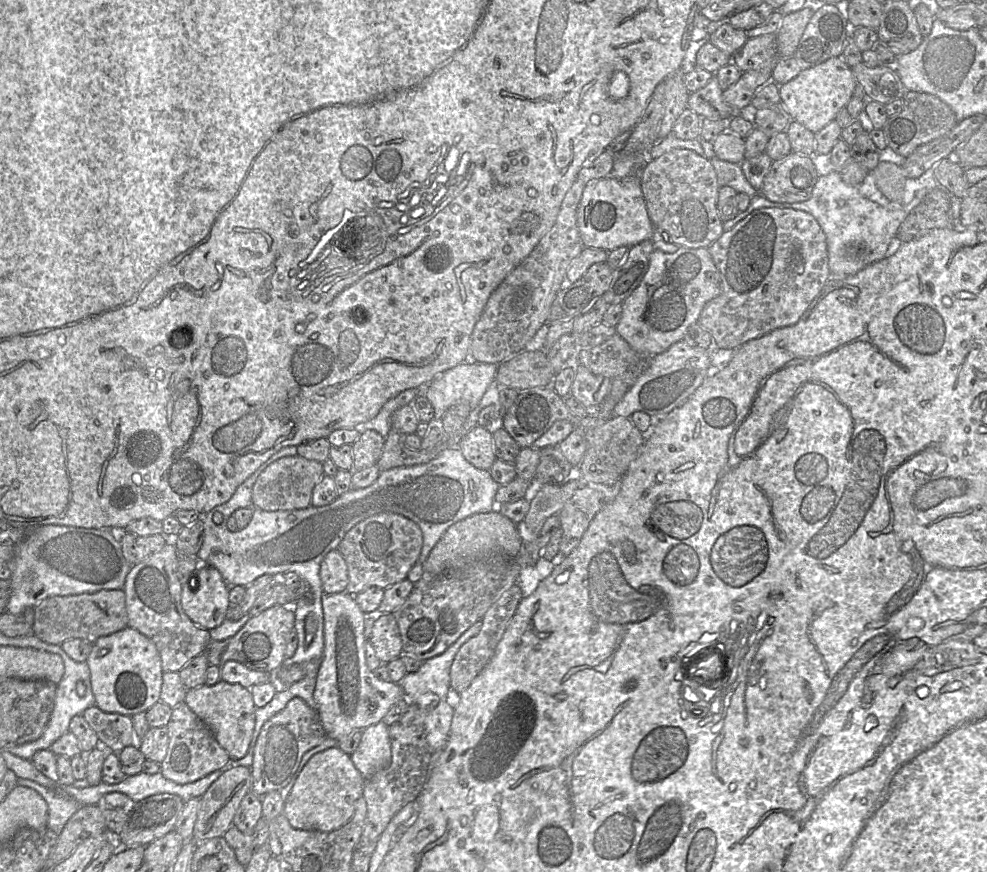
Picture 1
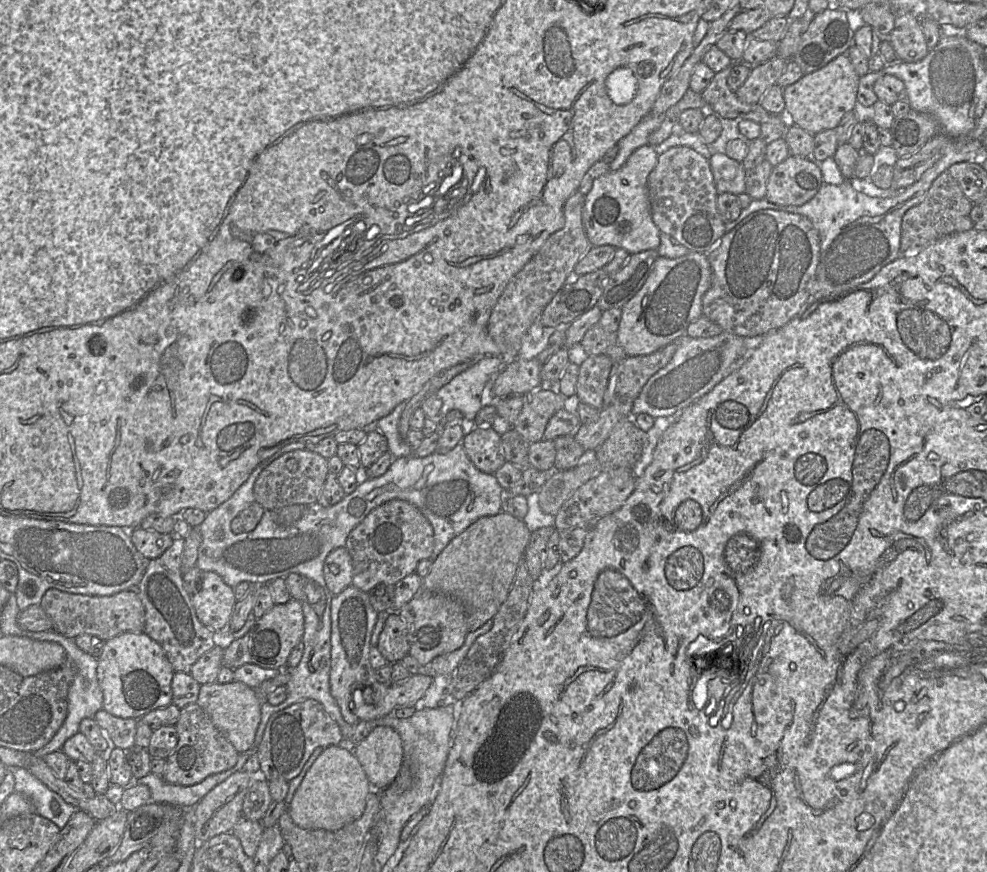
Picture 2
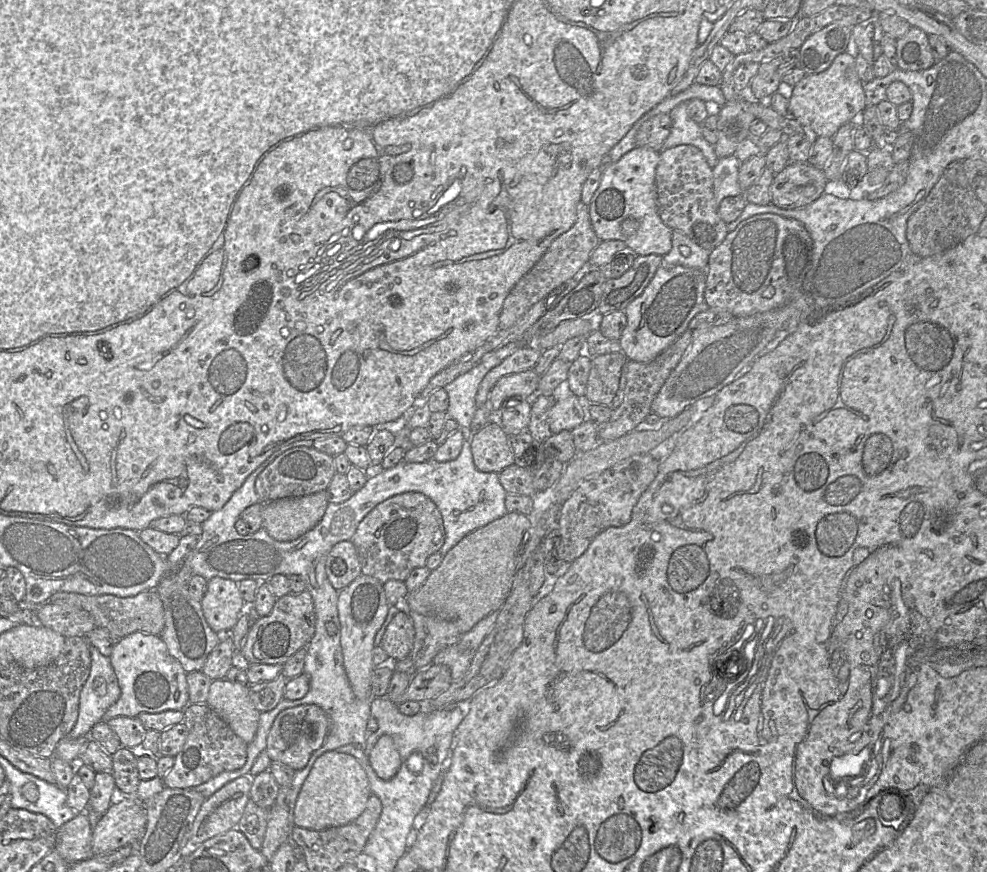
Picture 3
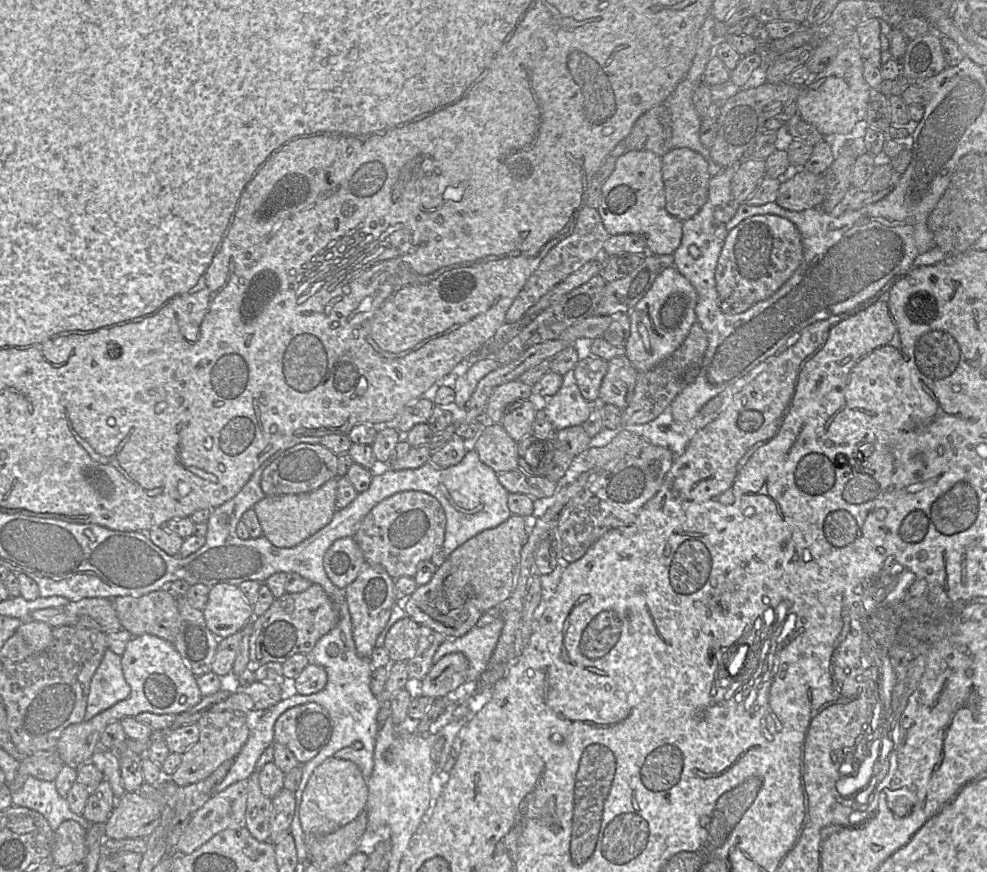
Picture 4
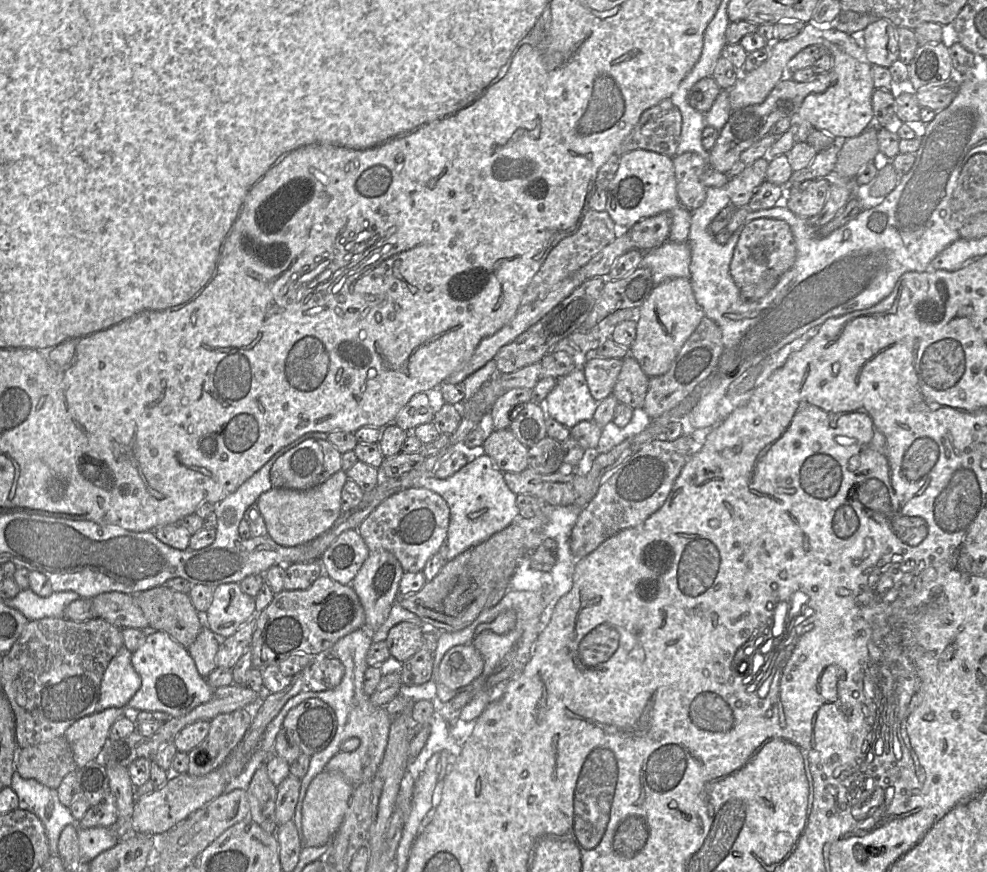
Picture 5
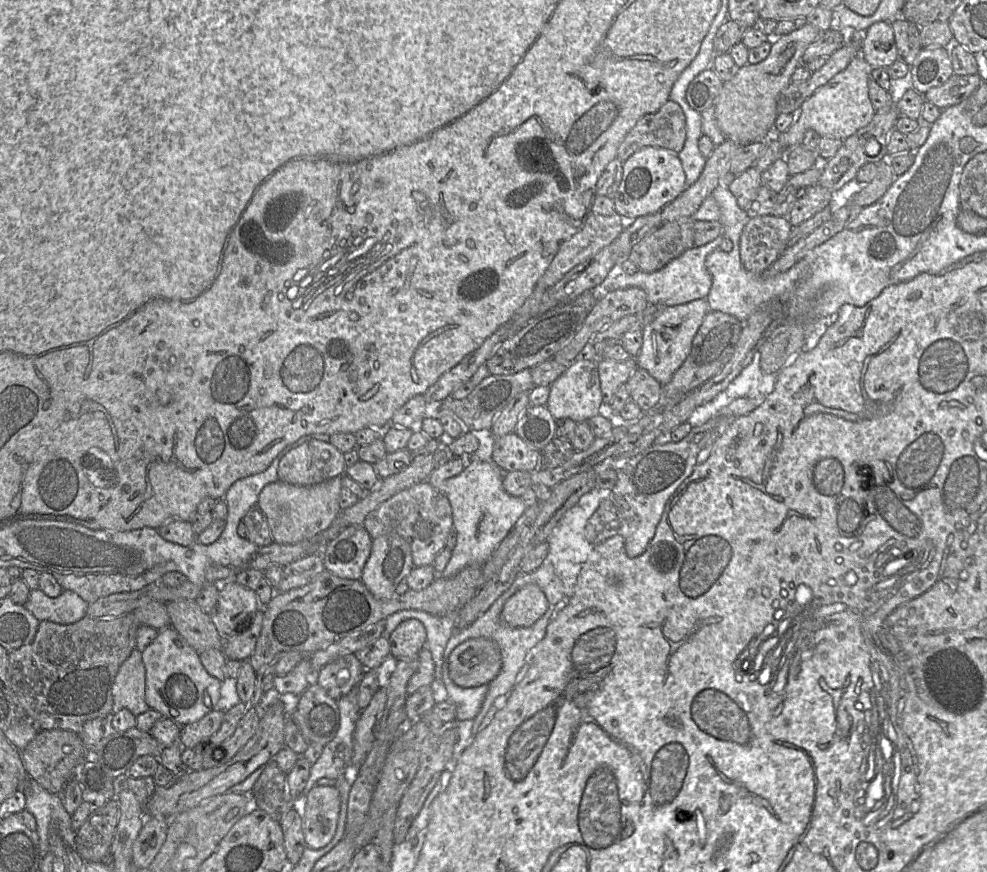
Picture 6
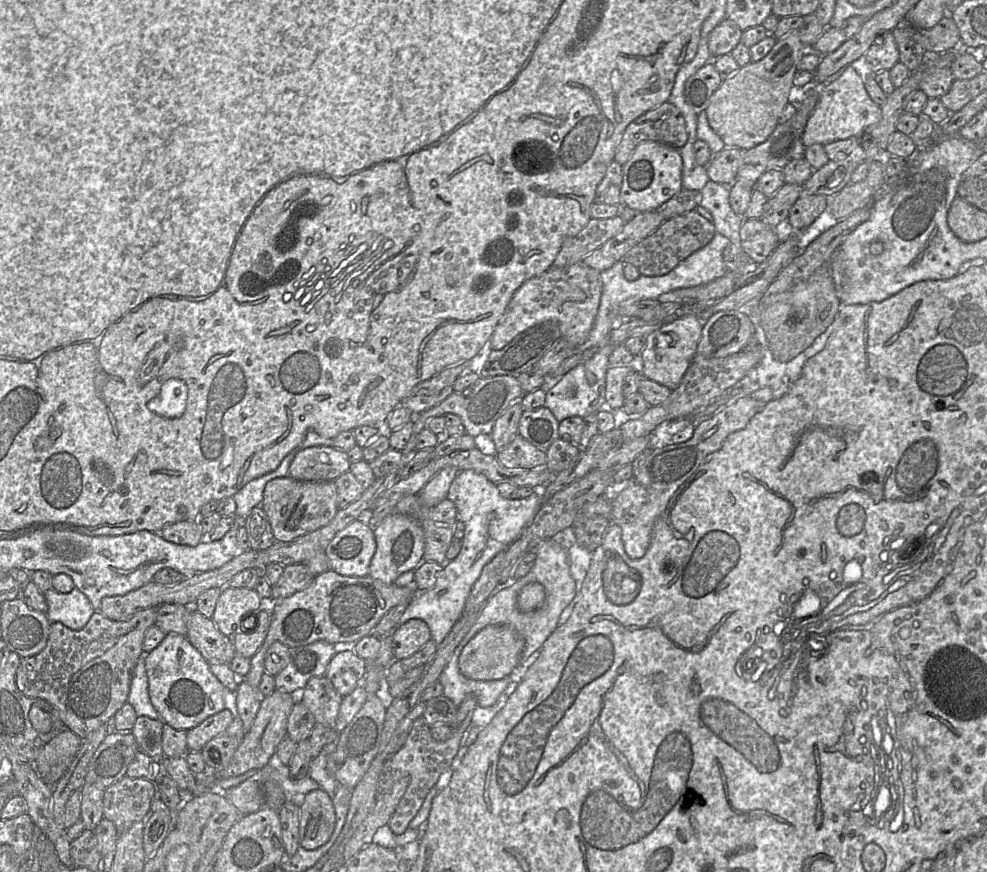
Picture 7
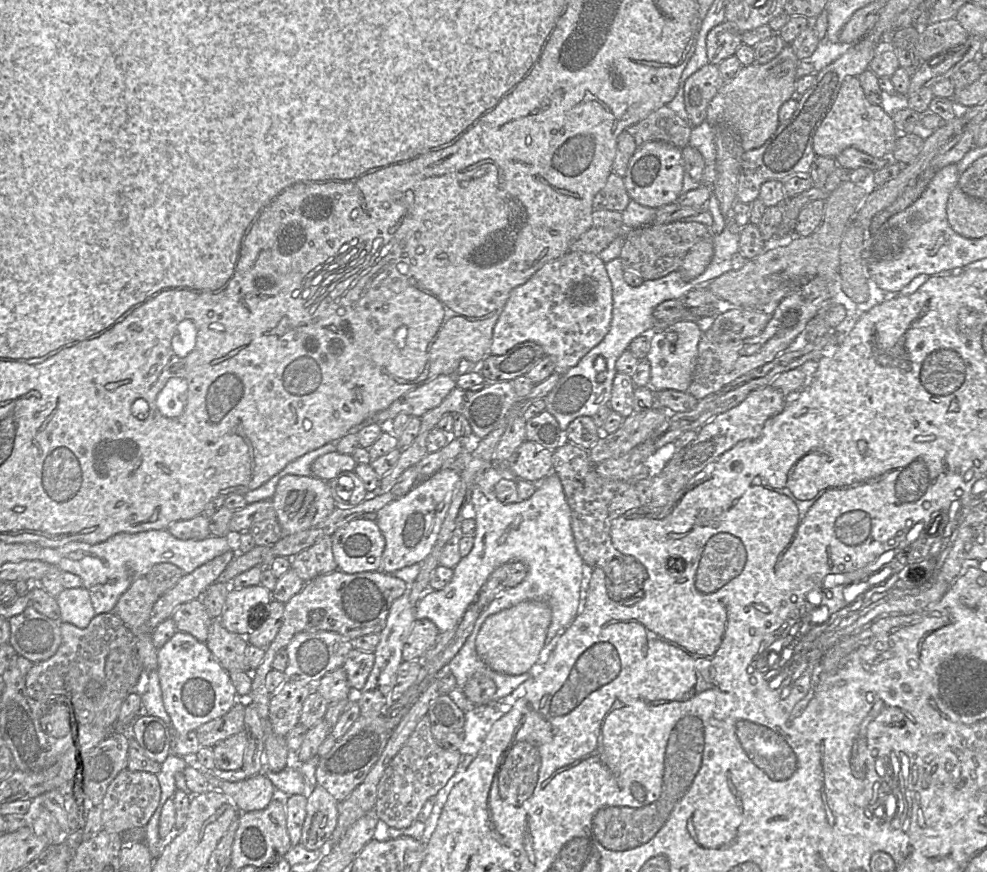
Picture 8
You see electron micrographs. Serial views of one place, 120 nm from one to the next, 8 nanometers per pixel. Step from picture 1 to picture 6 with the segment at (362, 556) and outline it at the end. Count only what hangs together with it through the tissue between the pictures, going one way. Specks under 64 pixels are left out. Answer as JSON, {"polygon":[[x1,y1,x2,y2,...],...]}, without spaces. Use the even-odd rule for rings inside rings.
{"polygon":[[423,481,400,491,370,512,363,527,371,539,389,533,396,533,405,539,411,548,415,567,432,565,436,555,446,546,449,533,453,529,452,509,448,498]]}

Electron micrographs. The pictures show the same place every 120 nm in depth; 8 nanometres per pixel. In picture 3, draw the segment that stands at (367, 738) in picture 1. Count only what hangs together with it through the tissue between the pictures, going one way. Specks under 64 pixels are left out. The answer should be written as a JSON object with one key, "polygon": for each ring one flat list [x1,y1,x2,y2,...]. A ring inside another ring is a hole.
{"polygon":[[382,735,378,739,368,754,368,761,381,780,388,781,396,775,401,759,391,736]]}

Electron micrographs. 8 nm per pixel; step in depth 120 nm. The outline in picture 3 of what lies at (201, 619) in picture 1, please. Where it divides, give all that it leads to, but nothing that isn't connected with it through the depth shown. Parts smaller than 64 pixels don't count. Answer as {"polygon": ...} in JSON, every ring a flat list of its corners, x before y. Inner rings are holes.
{"polygon":[[221,577,207,581,200,603,208,625,216,633,231,631,248,607,240,594,238,583]]}

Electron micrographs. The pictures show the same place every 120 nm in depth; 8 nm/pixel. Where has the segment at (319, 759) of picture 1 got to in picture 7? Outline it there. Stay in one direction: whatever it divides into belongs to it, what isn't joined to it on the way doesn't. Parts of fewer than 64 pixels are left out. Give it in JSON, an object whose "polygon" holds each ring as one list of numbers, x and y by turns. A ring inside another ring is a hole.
{"polygon":[[317,789,307,793,300,806,300,846,320,848,330,839,335,824,335,809,327,792]]}

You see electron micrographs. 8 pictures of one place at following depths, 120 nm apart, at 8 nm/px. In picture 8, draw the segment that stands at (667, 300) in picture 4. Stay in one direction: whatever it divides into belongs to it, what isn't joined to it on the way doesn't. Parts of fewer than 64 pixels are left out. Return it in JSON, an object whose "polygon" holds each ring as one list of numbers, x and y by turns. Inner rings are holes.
{"polygon":[[685,319,677,321,664,329,651,333,650,349,646,355,646,360,650,363,650,387,654,391,673,389,677,391,687,391,693,377,698,356,698,344,704,335,696,323,697,319]]}

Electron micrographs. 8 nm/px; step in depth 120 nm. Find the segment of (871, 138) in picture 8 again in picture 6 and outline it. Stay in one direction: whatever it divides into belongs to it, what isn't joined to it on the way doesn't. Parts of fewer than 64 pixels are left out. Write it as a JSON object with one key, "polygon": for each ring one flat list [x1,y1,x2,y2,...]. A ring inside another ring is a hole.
{"polygon":[[857,55,843,71,819,87,802,103,799,118,780,134,780,140,786,150,802,145,804,134,809,129,816,131,821,137,845,140,865,127,876,113,868,95,869,79,870,66,862,55]]}

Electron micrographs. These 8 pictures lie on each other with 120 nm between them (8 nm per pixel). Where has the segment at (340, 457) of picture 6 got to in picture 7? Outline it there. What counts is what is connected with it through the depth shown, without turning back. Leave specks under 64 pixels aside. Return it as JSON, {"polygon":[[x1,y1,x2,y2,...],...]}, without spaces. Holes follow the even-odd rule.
{"polygon":[[331,446,300,450,289,467,289,477,299,481,334,481,349,471,347,452]]}

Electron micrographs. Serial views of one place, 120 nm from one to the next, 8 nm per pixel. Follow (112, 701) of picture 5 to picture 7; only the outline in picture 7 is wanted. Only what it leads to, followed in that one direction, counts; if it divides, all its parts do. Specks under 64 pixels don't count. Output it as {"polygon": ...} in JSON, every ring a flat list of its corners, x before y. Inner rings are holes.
{"polygon":[[143,651,132,674,128,703,133,706,137,716,147,716,165,723,151,703,148,692,148,677,145,668,145,659,149,652]]}

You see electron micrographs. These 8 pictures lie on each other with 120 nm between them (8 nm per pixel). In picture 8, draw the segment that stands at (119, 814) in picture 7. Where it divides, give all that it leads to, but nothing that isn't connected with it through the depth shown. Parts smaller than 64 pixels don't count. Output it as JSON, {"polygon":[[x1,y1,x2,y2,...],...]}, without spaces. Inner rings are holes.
{"polygon":[[125,769,109,785,103,798,102,823,105,830,118,834,146,826,157,809,161,798,161,787,156,774]]}

